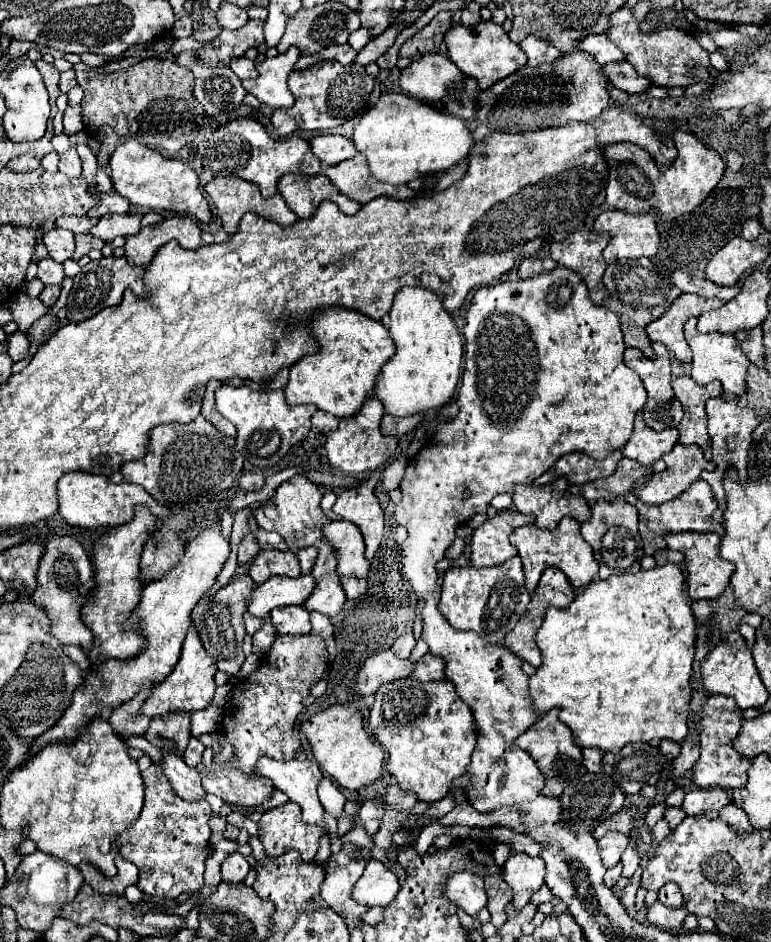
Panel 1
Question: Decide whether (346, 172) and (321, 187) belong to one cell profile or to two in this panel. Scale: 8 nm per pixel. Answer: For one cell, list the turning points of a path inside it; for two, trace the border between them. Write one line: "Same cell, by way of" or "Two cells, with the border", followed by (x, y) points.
Two cells, with the border (323, 171), (330, 179), (330, 182), (342, 194), (355, 200), (361, 206)

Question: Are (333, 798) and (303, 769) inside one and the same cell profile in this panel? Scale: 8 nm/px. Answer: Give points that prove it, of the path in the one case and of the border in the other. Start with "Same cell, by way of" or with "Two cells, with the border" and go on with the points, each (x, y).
Two cells, with the border (324, 774), (322, 780), (320, 781), (317, 787), (317, 793), (319, 796), (319, 800), (325, 810), (325, 813)

